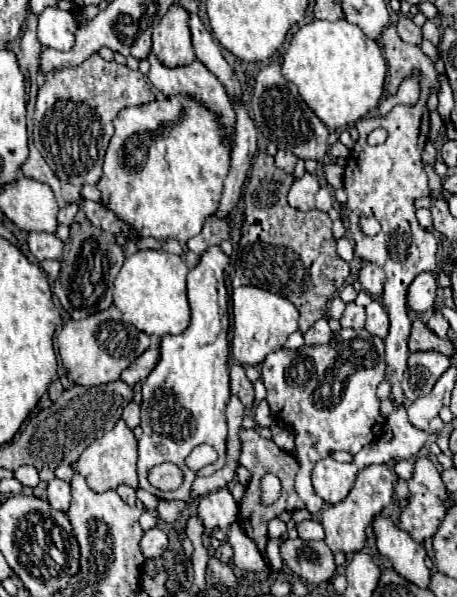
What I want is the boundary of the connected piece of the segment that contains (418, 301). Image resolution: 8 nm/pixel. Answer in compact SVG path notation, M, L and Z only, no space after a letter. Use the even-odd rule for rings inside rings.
M421 272L409 286L407 304L413 312L425 312L435 304L435 292L439 288L437 278L431 272Z

